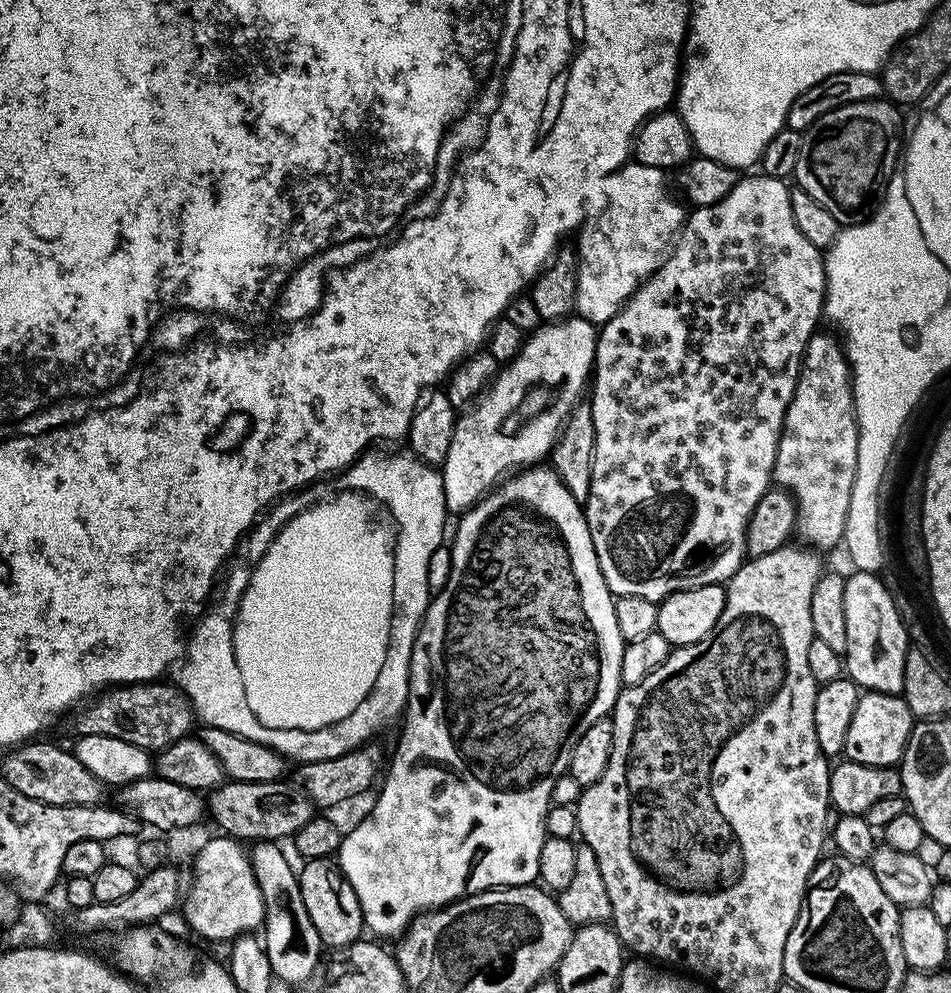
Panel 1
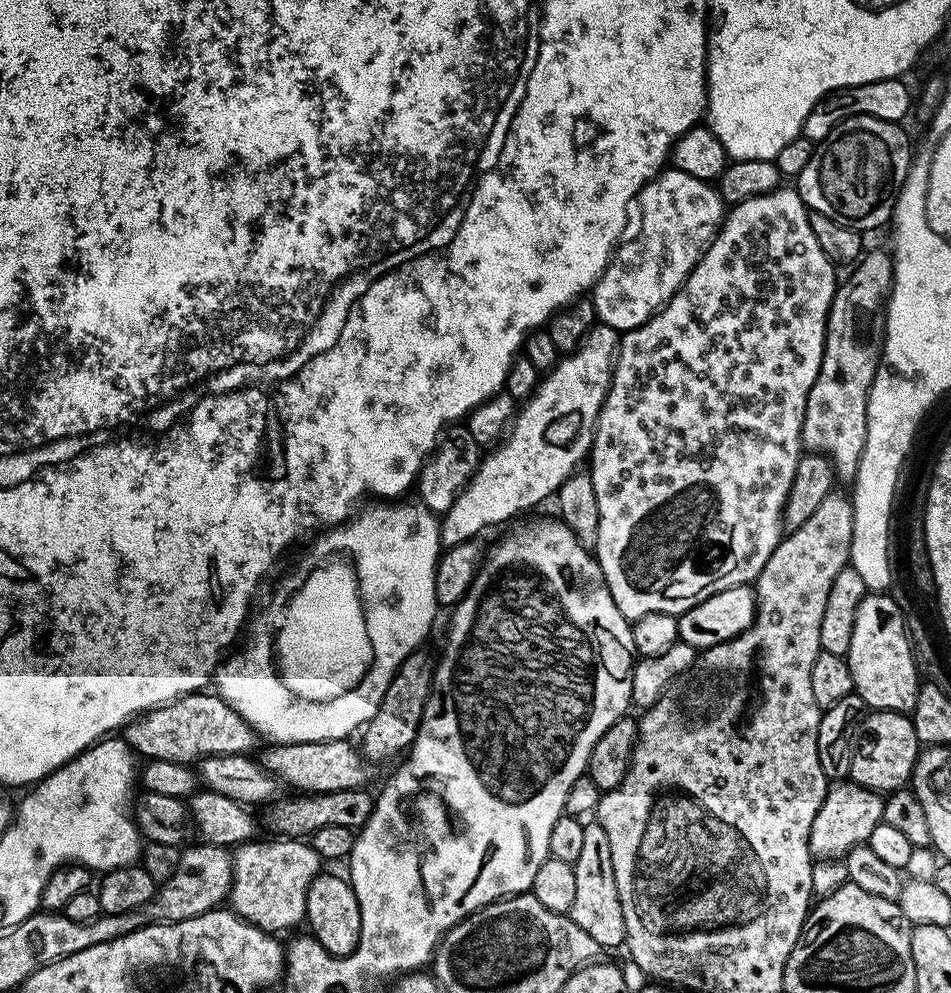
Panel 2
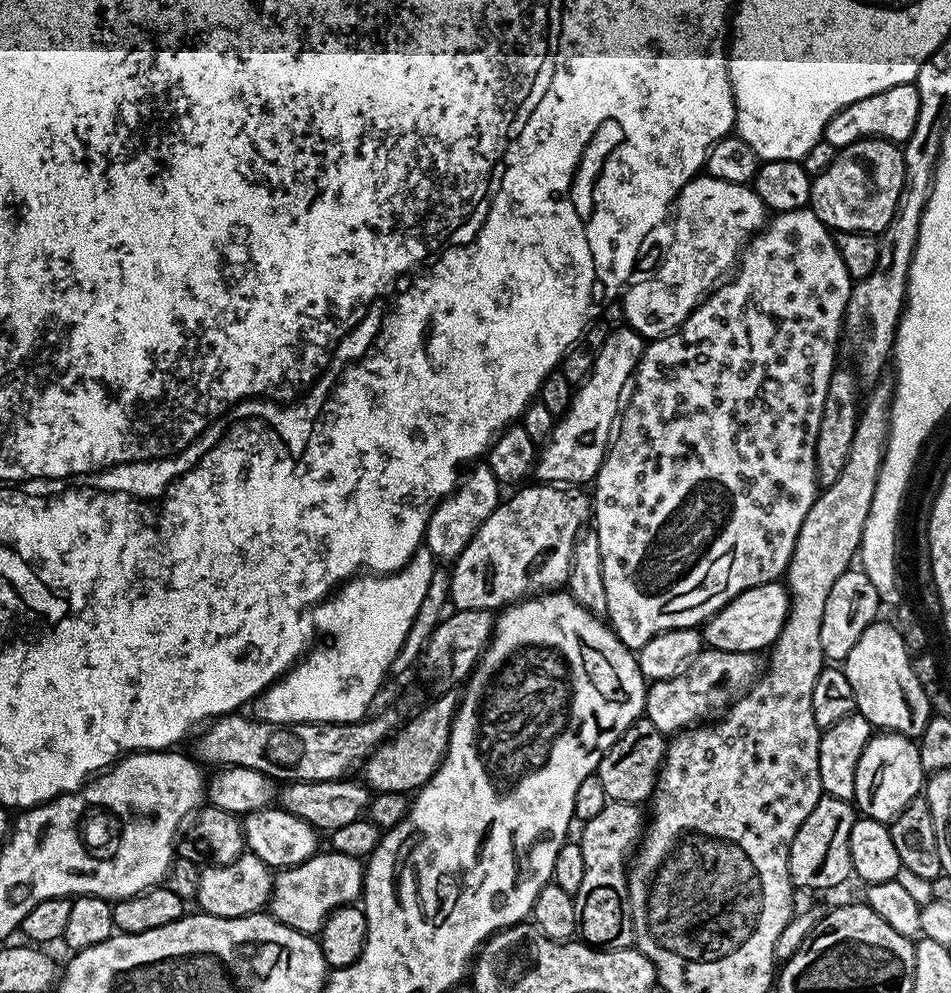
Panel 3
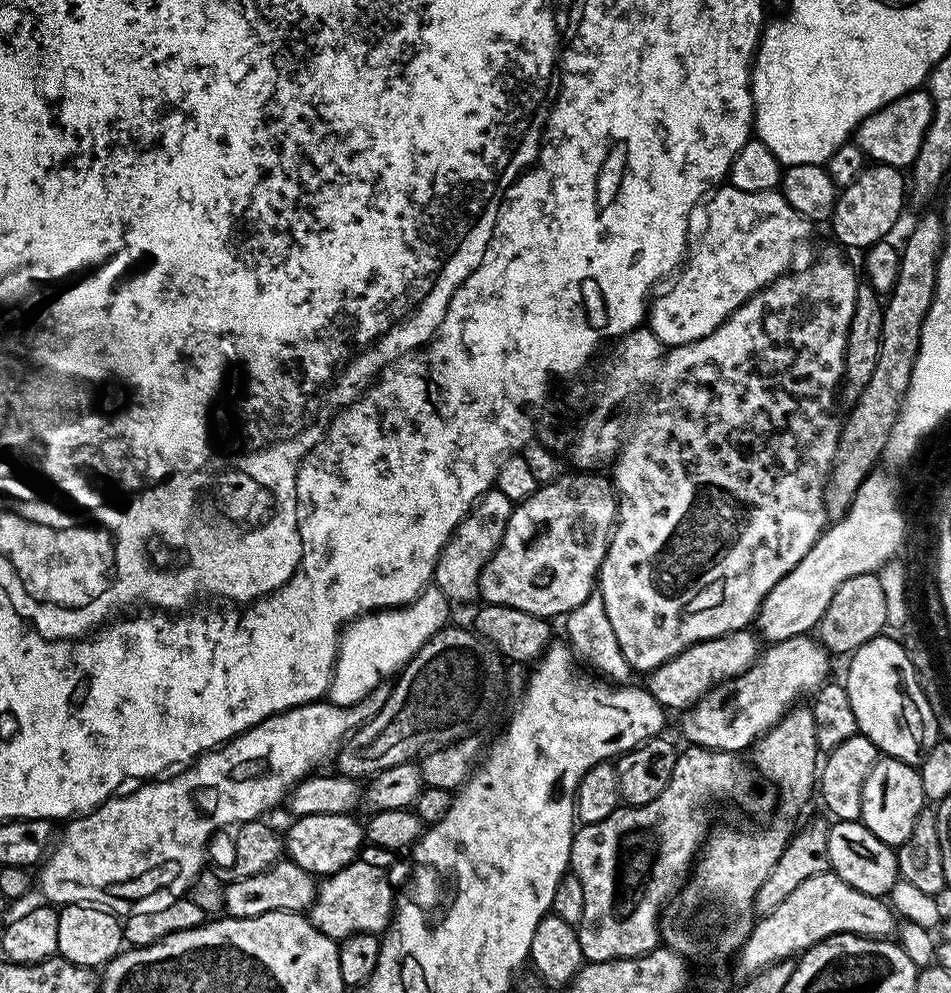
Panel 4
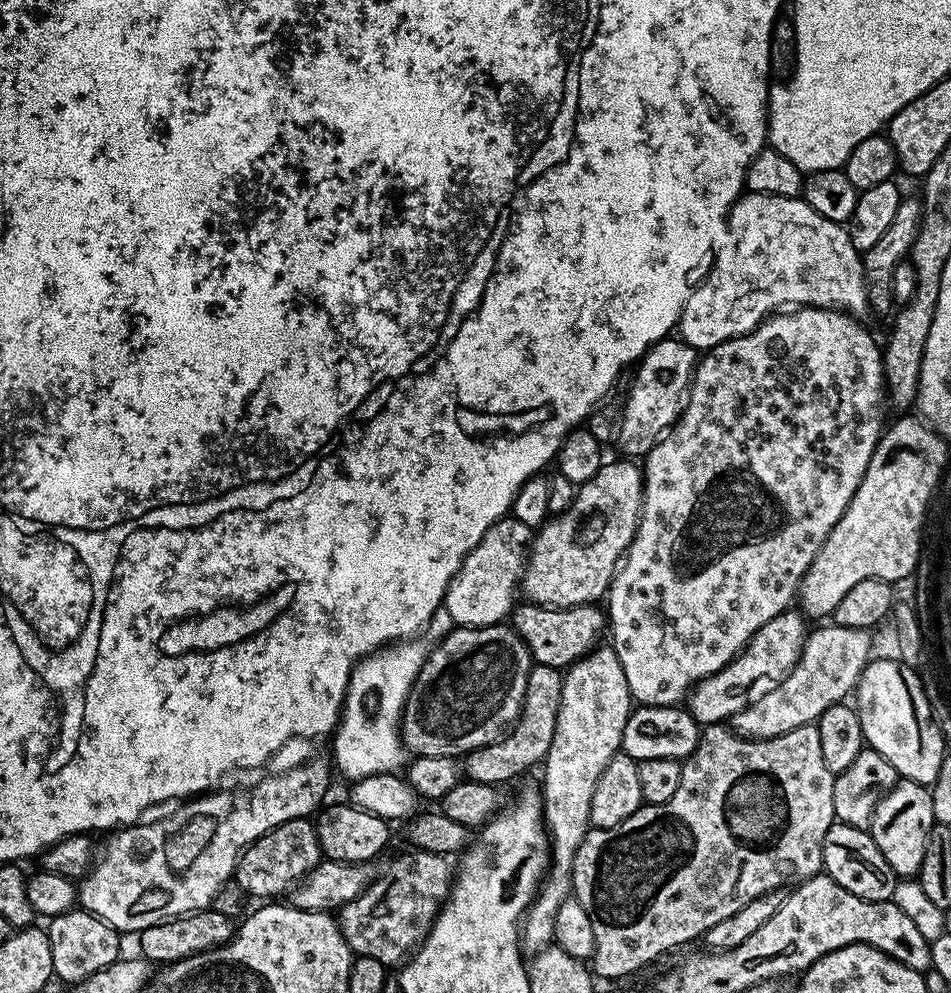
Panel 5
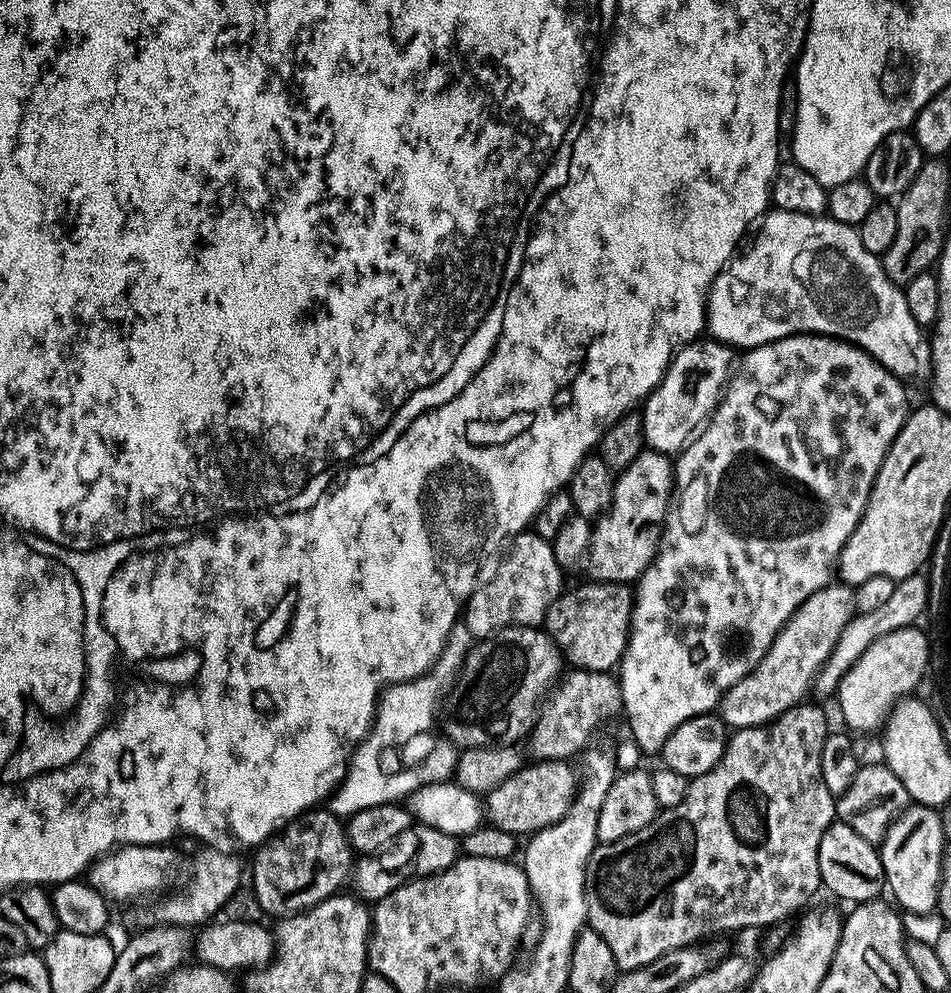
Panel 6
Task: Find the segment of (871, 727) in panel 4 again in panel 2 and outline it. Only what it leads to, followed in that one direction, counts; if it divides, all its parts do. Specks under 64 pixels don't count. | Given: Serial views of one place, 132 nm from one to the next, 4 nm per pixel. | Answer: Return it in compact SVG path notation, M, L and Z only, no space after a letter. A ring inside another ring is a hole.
M873 592L865 594L862 602L858 602L858 614L854 614L854 634L850 638L846 659L854 678L855 695L864 699L869 709L911 713L921 681L912 657L911 643L905 637L903 610L898 608L891 594Z

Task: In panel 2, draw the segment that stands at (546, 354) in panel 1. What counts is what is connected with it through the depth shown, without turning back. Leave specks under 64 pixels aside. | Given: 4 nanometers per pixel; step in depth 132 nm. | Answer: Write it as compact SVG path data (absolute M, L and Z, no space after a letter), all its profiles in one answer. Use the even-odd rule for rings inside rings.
M599 322L592 325L592 329L584 336L584 341L580 344L580 349L576 352L570 352L561 355L556 361L556 365L549 368L547 372L543 373L542 379L537 384L535 390L527 400L523 401L522 407L517 411L510 427L507 429L506 435L491 449L492 452L483 457L480 461L480 467L476 469L475 474L472 475L471 480L464 489L460 491L460 495L450 506L450 510L443 513L440 520L440 542L445 549L458 546L460 543L468 541L475 541L479 532L484 532L487 528L492 528L495 524L504 524L507 520L515 521L516 515L519 512L524 512L527 508L532 508L535 504L540 504L543 500L551 501L555 497L556 491L562 486L562 482L566 482L566 478L570 478L573 472L577 471L579 460L587 461L592 451L592 438L596 435L596 423L600 417L600 411L604 405L604 399L608 393L608 387L612 381L612 365L616 362L616 349L620 347L621 333L615 332L610 326L601 324Z

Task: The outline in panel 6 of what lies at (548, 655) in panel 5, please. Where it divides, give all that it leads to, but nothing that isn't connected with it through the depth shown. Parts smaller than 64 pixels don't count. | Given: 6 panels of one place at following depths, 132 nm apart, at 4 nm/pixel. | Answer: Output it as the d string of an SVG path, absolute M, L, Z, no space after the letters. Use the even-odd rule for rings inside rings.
M592 580L587 583L561 591L560 597L550 605L544 615L542 628L559 646L560 655L572 668L585 668L587 672L612 672L624 657L624 648L628 645L628 628L632 625L634 592L627 584L615 584L605 580Z

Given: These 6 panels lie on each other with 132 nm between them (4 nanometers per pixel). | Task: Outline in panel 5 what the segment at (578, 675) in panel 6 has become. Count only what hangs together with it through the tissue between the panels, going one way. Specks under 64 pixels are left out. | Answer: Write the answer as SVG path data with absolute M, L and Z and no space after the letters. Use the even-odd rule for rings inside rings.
M533 663L524 695L524 705L516 723L505 732L502 739L495 740L493 744L482 746L463 757L462 768L469 781L503 786L502 784L518 779L523 772L530 771L535 764L536 767L543 765L550 750L550 742L554 742L554 726L558 722L563 682L561 669Z

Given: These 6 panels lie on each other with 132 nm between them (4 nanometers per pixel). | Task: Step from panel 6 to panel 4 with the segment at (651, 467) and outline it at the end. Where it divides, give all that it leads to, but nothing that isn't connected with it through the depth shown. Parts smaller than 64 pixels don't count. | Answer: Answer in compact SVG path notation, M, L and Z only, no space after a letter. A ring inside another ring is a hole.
M596 470L573 473L573 476L565 474L554 482L539 485L533 496L513 507L502 542L479 575L478 594L483 603L526 610L526 614L545 618L560 618L574 610L574 606L582 606L597 587L600 567L612 541L612 529L616 527L616 486Z

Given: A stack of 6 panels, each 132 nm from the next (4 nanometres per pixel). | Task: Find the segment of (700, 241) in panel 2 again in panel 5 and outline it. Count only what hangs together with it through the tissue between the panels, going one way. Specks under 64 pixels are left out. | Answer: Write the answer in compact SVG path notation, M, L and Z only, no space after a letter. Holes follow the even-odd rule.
M745 191L728 215L728 239L722 251L700 283L693 287L682 310L679 339L694 349L707 350L730 338L753 332L763 320L785 306L847 310L857 318L869 315L861 253L852 245L845 225L822 218L818 210L810 210L803 198Z

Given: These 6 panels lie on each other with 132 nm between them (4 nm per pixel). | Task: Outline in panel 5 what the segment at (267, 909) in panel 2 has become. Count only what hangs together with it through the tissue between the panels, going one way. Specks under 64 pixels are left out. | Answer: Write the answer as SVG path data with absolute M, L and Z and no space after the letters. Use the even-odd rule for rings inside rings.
M412 850L409 853L409 856L398 857L381 876L379 873L364 892L358 894L358 898L346 902L338 909L340 932L356 956L378 958L378 962L382 962L385 966L403 964L409 953L428 935L433 920L448 899L454 879L453 865L452 868L448 865L449 857L419 850Z

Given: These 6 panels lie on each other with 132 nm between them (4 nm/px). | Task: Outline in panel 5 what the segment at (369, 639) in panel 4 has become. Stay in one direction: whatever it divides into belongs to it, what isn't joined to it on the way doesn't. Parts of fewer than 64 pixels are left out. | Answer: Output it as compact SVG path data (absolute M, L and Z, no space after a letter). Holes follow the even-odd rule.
M441 606L432 616L428 627L423 629L422 634L385 646L373 652L371 656L364 657L353 668L352 676L348 680L348 693L344 696L342 719L334 733L334 741L336 740L334 768L337 773L340 771L342 775L349 776L349 781L355 782L379 772L396 772L399 769L400 759L406 756L406 749L400 738L400 717L404 715L404 703L408 691L416 681L418 670L422 670L429 652L447 632L452 631L453 627L450 614Z

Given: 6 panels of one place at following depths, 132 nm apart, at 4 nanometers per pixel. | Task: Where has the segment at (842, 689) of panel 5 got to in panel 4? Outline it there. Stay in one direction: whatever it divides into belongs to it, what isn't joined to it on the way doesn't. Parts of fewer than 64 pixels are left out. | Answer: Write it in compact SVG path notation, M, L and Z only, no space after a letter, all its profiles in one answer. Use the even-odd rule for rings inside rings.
M811 635L769 643L755 664L740 676L711 688L698 703L683 713L680 728L689 745L716 748L737 754L752 745L793 708L799 696L815 693L829 679L830 653Z

